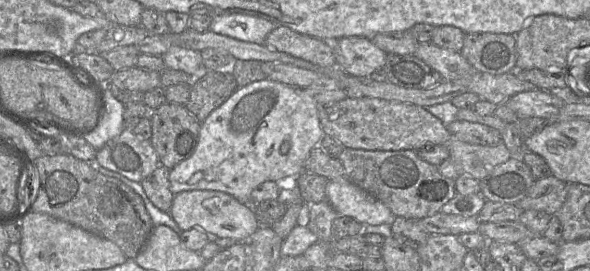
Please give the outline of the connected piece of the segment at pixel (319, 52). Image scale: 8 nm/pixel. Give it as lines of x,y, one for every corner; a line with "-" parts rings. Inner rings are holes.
276,26
264,42
269,48
309,61
320,67
336,65
332,41
301,34
286,26

